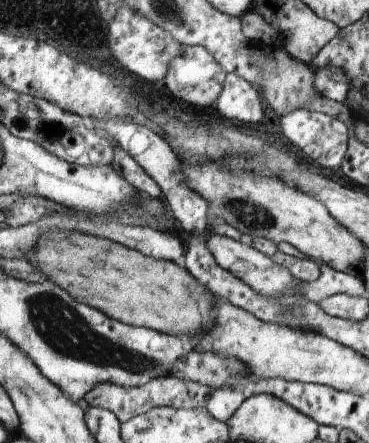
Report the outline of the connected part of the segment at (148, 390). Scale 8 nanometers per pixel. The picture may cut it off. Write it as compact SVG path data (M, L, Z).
M166 375L134 387L122 387L110 382L102 382L91 389L90 393L86 395L86 401L90 406L100 406L115 412L119 419L125 422L158 406L187 410L205 408L208 395L212 390L213 388L210 385L204 385L204 383L198 383L198 381L184 381L184 379Z

